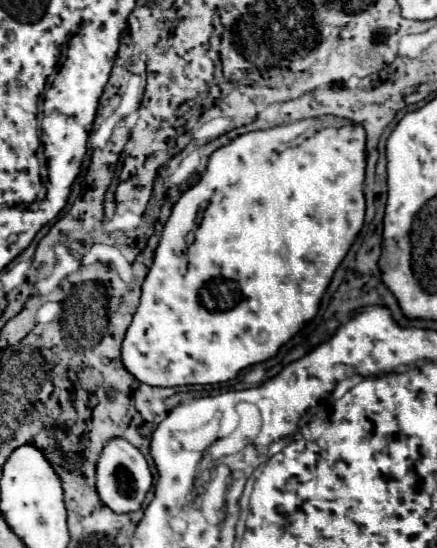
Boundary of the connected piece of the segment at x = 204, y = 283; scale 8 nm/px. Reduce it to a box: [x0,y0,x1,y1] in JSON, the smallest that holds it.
[122,115,366,387]

